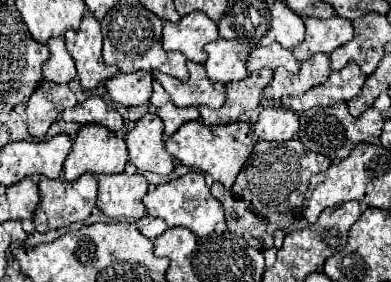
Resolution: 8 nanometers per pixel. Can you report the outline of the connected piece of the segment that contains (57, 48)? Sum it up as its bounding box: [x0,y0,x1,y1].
[44,38,76,84]

